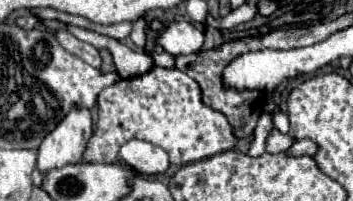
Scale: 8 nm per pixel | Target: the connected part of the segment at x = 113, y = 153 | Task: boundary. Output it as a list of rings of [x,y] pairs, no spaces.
[[[153,66],[153,70],[141,76],[119,80],[119,84],[101,90],[99,122],[87,144],[85,160],[107,164],[115,162],[119,146],[131,138],[161,146],[175,166],[209,158],[213,154],[231,150],[237,144],[235,128],[227,122],[225,114],[211,110],[211,106],[203,102],[199,84],[179,68],[161,66]]]

